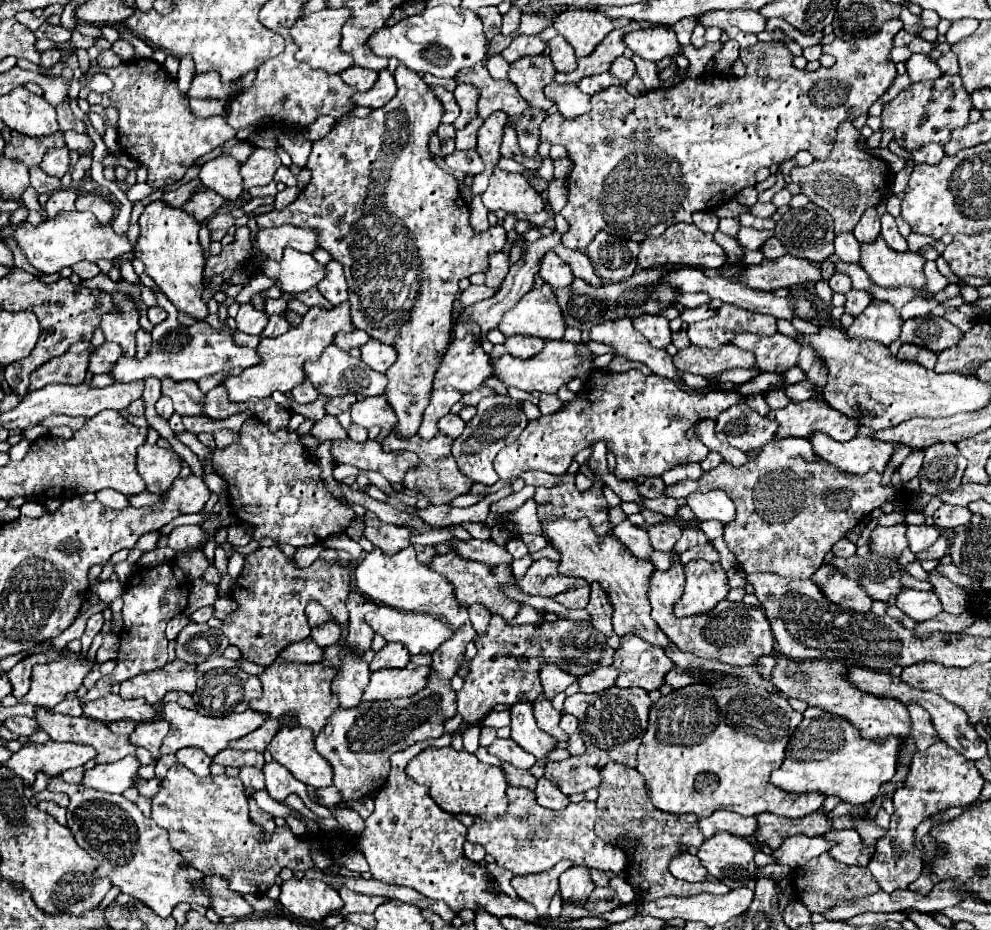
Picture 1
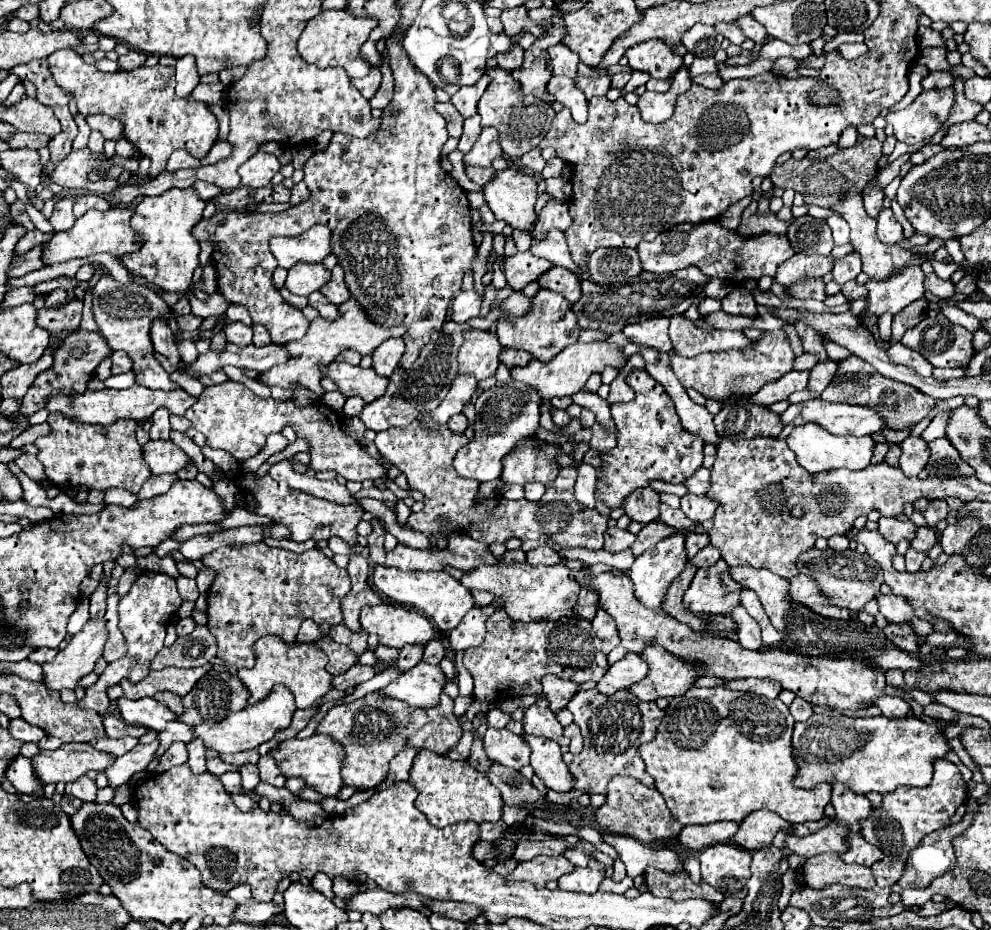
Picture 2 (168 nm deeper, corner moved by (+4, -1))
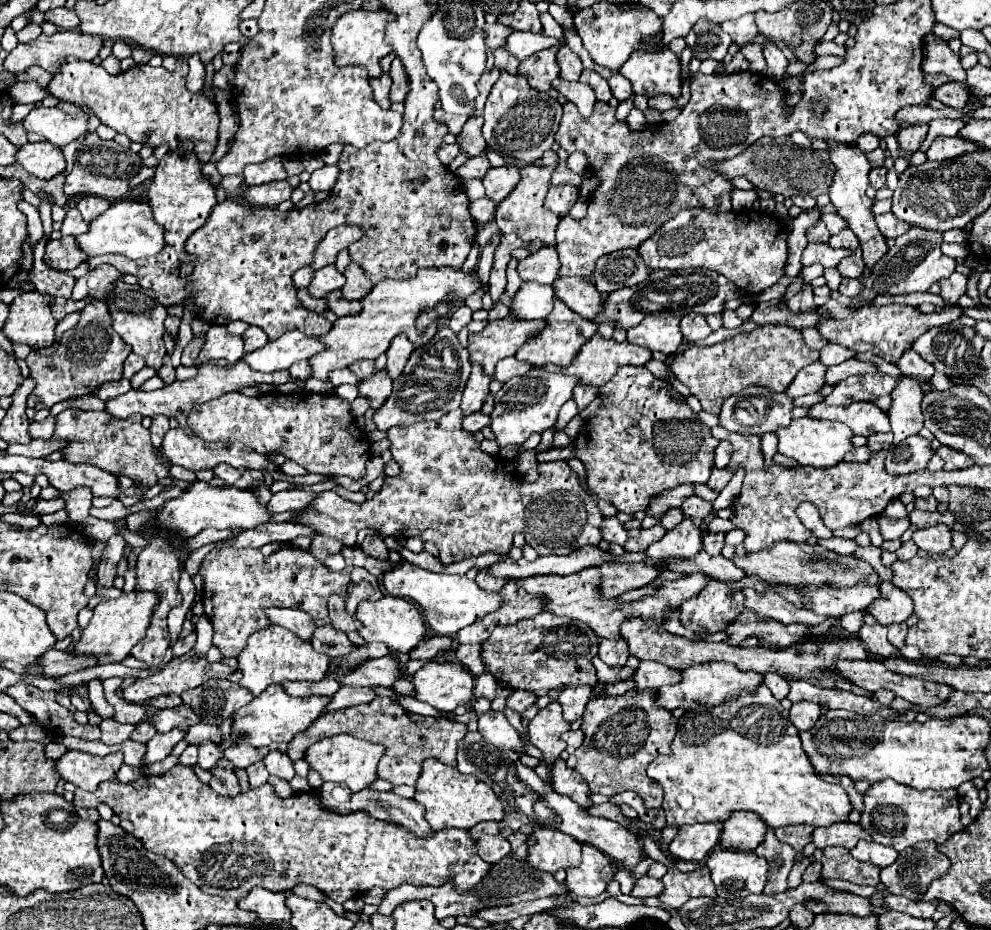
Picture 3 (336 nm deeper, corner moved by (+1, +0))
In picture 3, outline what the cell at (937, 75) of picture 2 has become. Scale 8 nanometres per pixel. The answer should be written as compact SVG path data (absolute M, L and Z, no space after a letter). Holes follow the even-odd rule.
M949 82L949 84L943 84L935 90L935 100L943 102L945 106L961 110L967 106L967 100L971 98L971 94L973 92L965 82Z

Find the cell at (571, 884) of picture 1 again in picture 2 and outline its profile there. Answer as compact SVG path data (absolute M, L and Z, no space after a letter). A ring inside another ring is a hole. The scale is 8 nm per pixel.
M592 861L592 865L588 867L576 867L572 873L562 875L558 879L558 887L564 891L596 893L602 879L604 879L604 865L598 861Z

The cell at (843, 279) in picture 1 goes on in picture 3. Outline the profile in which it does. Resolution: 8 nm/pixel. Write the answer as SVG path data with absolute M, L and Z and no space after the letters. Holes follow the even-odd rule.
M857 248L849 258L843 258L839 262L837 270L839 270L839 274L843 278L859 278L863 274L863 270L865 270L865 262L861 258L861 248Z

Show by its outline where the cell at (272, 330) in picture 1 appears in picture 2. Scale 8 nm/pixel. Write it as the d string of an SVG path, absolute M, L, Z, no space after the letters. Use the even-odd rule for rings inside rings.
M252 325L252 329L254 329L254 345L256 347L264 347L264 345L270 345L272 343L272 339L270 339L270 333L264 329L264 325Z

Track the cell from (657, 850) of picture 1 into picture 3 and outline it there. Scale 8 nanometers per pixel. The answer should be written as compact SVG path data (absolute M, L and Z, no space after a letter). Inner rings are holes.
M701 870L691 874L667 872L661 882L665 884L665 890L659 896L659 900L671 908L679 908L689 898L695 898L695 896L709 896L709 898L717 896L715 884L711 884L709 874L701 874Z

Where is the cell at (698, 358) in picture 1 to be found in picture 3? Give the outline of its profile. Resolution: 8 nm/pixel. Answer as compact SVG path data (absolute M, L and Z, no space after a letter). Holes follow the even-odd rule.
M761 326L749 334L737 334L713 346L691 346L671 362L673 374L689 386L691 394L699 398L705 412L719 414L721 404L731 394L747 386L767 386L773 392L785 392L795 380L797 372L819 359L819 351L805 346L803 336L791 326Z

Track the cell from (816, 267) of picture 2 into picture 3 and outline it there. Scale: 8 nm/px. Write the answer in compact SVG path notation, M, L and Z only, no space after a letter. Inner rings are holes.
M807 244L801 262L803 262L803 266L819 262L825 268L831 268L831 266L837 266L849 254L851 254L851 250L847 250L847 248L831 248L829 244Z

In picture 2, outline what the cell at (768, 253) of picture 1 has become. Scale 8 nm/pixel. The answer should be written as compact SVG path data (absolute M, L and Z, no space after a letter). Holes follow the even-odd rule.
M704 221L696 225L680 223L672 231L660 233L654 241L642 241L638 245L640 261L644 271L652 273L672 273L686 265L700 267L708 277L720 277L738 283L746 279L758 279L762 275L774 277L780 263L794 255L794 249L788 245L784 235L758 235L758 237L740 237L736 231L720 227L716 221Z

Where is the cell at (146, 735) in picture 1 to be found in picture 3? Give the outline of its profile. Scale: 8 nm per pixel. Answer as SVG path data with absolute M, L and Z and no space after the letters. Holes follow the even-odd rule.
M199 722L199 724L195 724L195 726L191 726L191 728L187 730L185 740L187 740L189 744L195 744L195 746L199 746L199 744L205 742L205 740L211 740L211 742L215 742L215 744L221 744L221 742L223 742L223 734L221 734L219 726Z

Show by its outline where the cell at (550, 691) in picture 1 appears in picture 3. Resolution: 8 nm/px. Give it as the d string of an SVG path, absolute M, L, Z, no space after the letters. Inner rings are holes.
M569 686L569 688L561 690L557 700L563 706L563 718L569 724L579 720L585 712L585 706L587 706L589 698L591 698L591 688L589 686Z

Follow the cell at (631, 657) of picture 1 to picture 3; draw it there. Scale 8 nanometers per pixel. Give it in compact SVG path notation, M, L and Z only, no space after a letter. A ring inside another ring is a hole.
M727 662L699 664L699 666L691 666L687 670L683 670L681 684L663 686L659 690L659 704L667 710L675 710L675 708L691 710L695 706L713 708L713 706L723 704L727 698L737 698L743 690L753 694L761 684L763 684L763 674L759 674L759 672L743 672L743 670L739 670Z

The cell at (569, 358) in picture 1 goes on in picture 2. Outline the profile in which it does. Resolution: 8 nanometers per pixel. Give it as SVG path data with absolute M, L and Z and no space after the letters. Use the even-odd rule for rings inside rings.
M574 343L574 345L568 345L564 351L560 351L554 359L550 359L546 363L538 361L538 359L532 359L524 367L510 369L510 377L512 377L512 381L520 381L524 385L534 387L544 401L550 401L552 397L564 397L564 395L578 393L586 385L588 377L596 371L602 373L602 369L606 365L612 365L612 367L620 369L624 363L626 363L626 357L622 355L620 347L616 347L616 345L608 345L608 343Z

